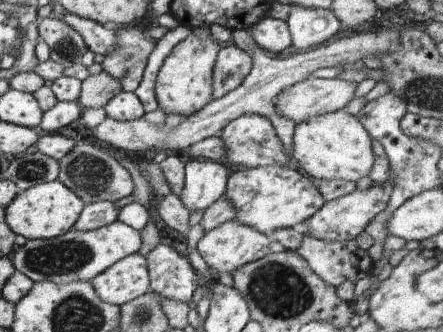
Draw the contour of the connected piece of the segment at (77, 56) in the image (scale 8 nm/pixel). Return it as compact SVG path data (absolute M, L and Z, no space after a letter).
M43 19L38 25L38 30L40 38L51 50L51 59L62 64L64 68L72 63L80 63L84 53L89 50L82 36L60 19Z

